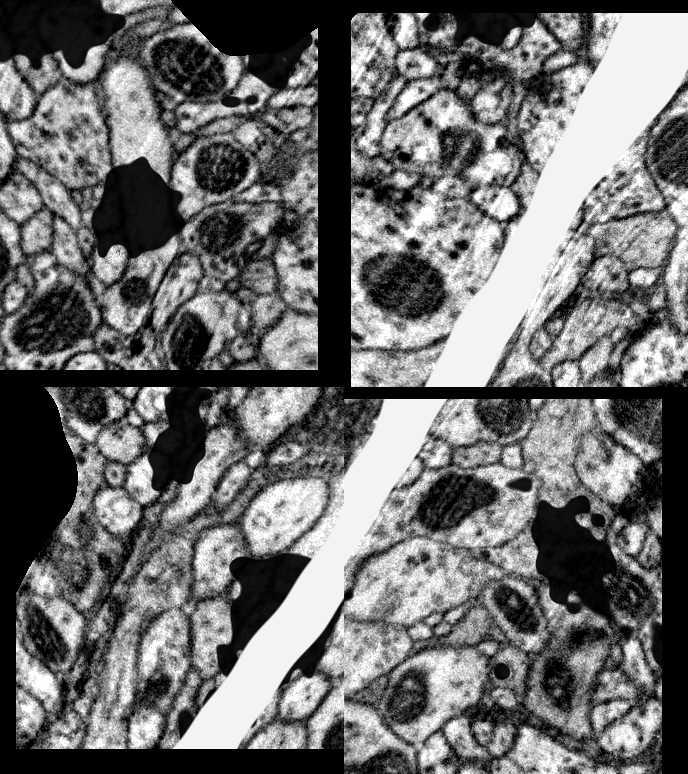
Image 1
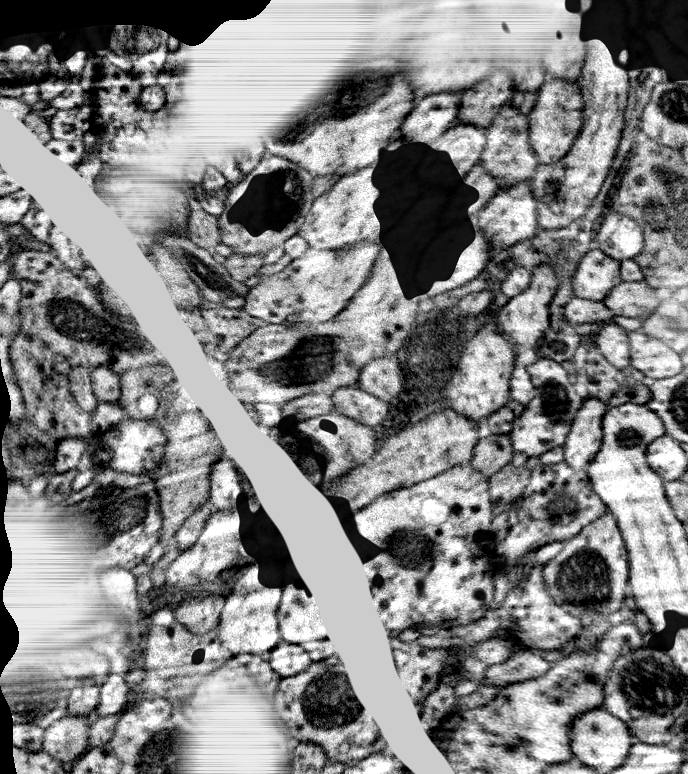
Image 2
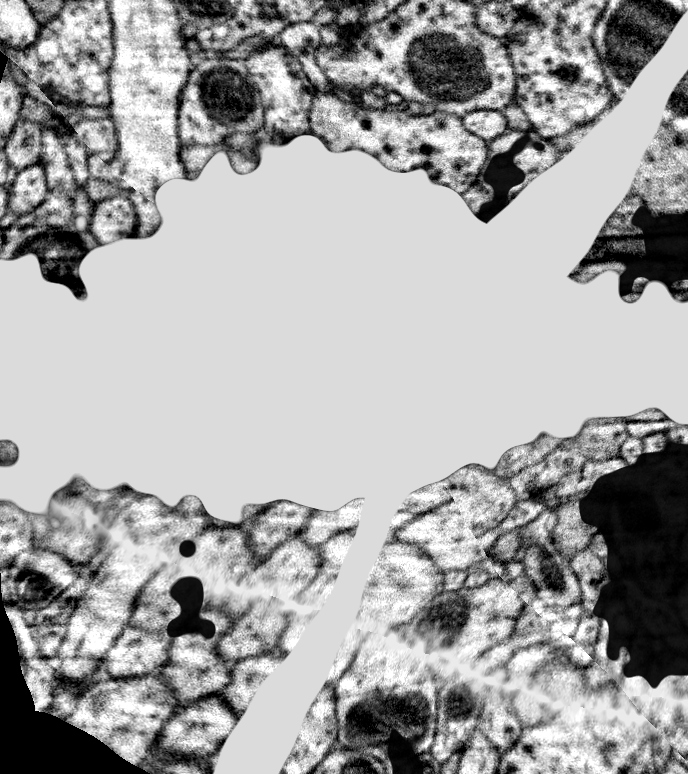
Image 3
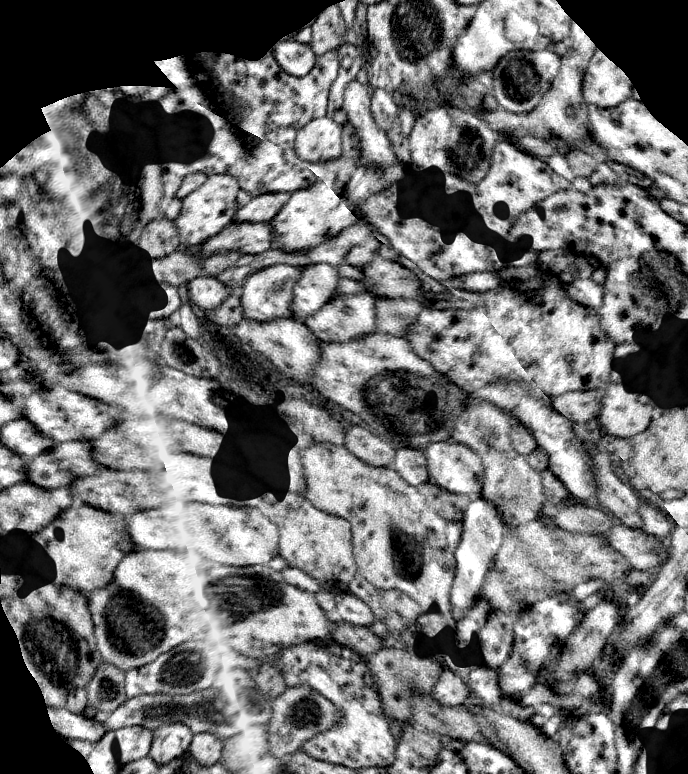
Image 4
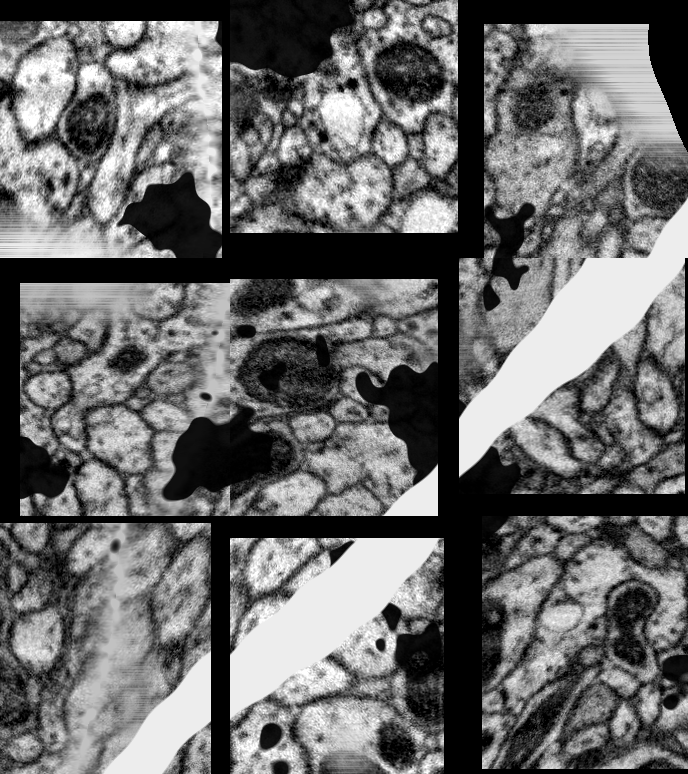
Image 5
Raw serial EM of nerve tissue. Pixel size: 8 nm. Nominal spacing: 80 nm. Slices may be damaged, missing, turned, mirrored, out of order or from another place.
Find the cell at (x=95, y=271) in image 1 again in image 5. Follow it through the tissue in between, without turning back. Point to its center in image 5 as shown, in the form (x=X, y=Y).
(x=49, y=390)

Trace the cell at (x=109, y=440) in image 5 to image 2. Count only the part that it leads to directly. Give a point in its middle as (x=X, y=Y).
(x=663, y=580)

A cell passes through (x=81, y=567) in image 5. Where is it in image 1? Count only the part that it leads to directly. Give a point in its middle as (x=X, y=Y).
(x=145, y=478)

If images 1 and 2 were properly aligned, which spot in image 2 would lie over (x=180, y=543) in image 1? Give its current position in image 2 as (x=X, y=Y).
(x=557, y=220)

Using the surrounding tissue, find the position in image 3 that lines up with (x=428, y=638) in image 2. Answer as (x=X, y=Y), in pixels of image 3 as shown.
(x=370, y=87)

